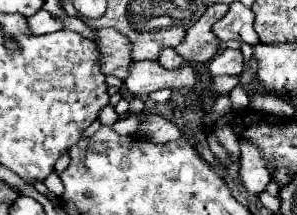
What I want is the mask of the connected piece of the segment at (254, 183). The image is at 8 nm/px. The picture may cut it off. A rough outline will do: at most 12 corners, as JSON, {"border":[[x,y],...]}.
{"border":[[241,140],[241,186],[259,196],[271,180],[261,150]]}

